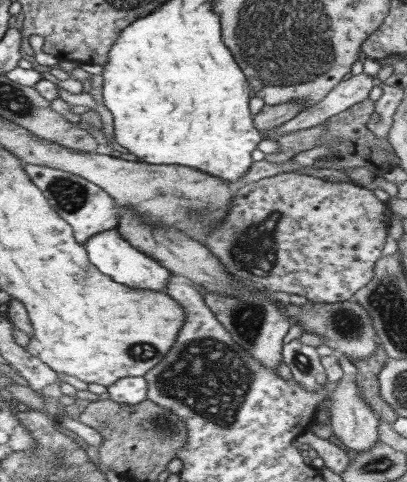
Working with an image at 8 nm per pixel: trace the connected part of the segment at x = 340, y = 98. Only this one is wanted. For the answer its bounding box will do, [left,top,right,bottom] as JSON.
[259,72,378,138]

